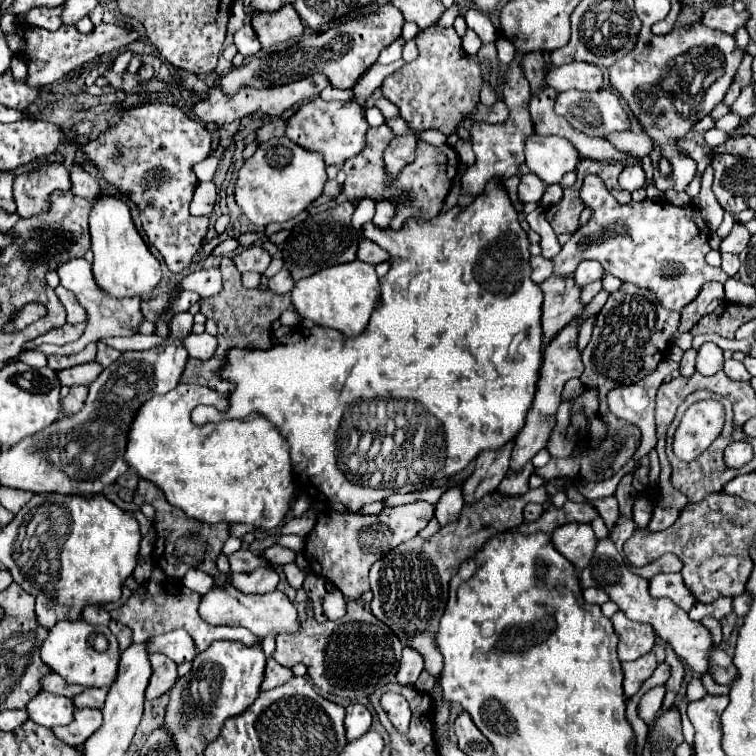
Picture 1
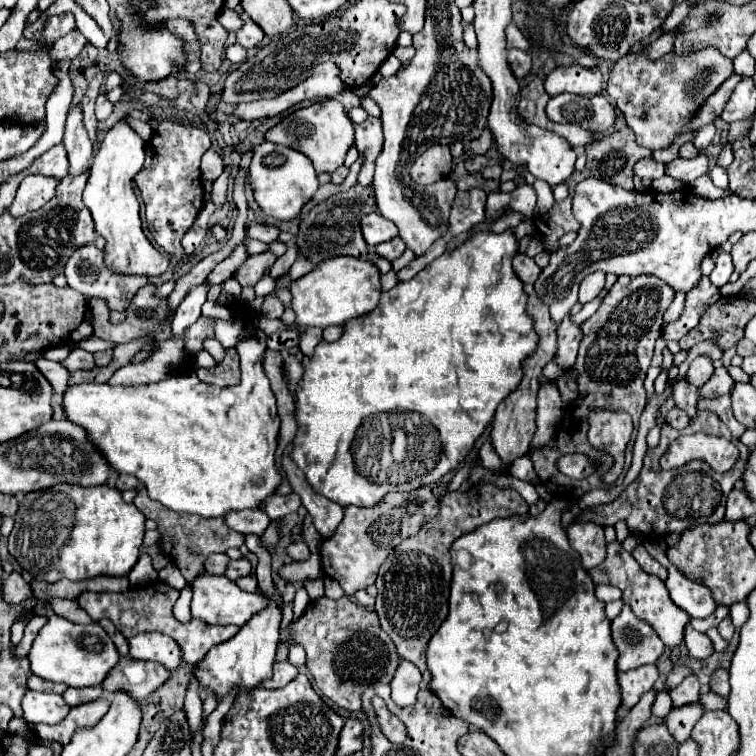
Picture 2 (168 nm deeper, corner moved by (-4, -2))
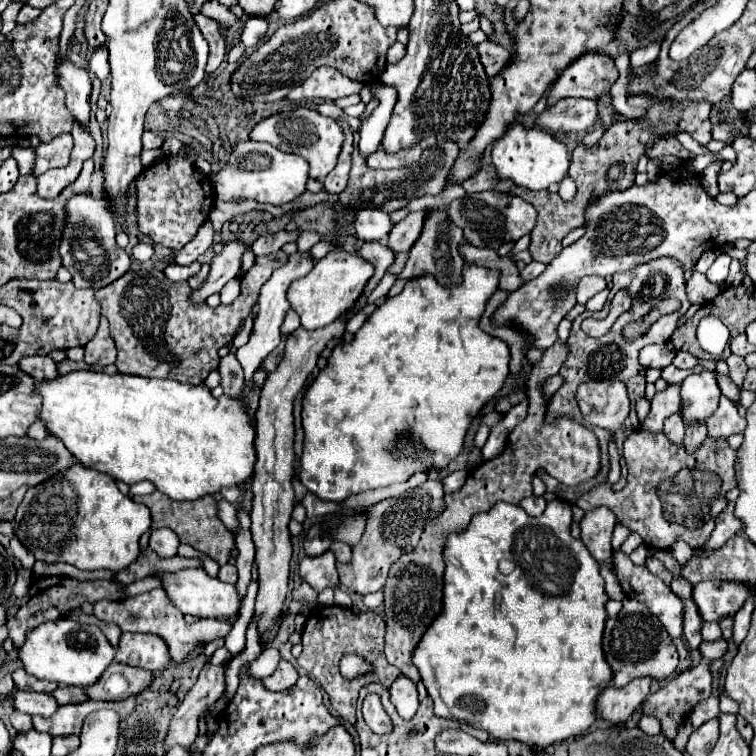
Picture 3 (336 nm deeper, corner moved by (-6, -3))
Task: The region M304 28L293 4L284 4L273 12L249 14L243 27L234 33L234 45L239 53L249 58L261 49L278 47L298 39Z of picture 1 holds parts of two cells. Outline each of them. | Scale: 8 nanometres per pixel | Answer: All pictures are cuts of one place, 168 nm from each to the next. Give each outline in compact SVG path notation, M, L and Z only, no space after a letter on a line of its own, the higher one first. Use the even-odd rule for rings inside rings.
M284 4L273 12L252 12L248 18L262 49L278 47L298 39L305 28L293 4Z
M247 18L243 27L234 33L234 45L237 47L238 52L242 53L246 58L255 55L262 49L249 18Z

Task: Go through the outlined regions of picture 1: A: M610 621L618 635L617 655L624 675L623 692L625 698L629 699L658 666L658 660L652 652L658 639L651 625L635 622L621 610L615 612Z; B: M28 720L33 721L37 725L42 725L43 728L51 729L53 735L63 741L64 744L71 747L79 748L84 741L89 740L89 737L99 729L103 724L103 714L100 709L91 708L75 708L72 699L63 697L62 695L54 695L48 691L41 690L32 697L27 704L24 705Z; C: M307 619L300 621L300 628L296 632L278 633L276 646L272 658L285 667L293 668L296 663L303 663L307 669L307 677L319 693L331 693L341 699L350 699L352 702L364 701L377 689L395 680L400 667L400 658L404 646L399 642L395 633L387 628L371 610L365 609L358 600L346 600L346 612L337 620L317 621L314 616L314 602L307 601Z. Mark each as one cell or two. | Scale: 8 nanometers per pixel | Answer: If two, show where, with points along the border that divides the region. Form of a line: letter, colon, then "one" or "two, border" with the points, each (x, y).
A: two, border (651, 652), (647, 652), (639, 658), (621, 663)
B: two, border (76, 708), (71, 719), (66, 724), (57, 725), (51, 729)
C: one

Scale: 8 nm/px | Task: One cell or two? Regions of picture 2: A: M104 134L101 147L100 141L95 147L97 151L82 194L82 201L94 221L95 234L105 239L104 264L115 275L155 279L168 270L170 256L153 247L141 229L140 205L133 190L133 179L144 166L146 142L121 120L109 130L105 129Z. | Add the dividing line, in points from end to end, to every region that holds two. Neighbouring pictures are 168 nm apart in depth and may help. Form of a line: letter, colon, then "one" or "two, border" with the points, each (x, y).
A: one

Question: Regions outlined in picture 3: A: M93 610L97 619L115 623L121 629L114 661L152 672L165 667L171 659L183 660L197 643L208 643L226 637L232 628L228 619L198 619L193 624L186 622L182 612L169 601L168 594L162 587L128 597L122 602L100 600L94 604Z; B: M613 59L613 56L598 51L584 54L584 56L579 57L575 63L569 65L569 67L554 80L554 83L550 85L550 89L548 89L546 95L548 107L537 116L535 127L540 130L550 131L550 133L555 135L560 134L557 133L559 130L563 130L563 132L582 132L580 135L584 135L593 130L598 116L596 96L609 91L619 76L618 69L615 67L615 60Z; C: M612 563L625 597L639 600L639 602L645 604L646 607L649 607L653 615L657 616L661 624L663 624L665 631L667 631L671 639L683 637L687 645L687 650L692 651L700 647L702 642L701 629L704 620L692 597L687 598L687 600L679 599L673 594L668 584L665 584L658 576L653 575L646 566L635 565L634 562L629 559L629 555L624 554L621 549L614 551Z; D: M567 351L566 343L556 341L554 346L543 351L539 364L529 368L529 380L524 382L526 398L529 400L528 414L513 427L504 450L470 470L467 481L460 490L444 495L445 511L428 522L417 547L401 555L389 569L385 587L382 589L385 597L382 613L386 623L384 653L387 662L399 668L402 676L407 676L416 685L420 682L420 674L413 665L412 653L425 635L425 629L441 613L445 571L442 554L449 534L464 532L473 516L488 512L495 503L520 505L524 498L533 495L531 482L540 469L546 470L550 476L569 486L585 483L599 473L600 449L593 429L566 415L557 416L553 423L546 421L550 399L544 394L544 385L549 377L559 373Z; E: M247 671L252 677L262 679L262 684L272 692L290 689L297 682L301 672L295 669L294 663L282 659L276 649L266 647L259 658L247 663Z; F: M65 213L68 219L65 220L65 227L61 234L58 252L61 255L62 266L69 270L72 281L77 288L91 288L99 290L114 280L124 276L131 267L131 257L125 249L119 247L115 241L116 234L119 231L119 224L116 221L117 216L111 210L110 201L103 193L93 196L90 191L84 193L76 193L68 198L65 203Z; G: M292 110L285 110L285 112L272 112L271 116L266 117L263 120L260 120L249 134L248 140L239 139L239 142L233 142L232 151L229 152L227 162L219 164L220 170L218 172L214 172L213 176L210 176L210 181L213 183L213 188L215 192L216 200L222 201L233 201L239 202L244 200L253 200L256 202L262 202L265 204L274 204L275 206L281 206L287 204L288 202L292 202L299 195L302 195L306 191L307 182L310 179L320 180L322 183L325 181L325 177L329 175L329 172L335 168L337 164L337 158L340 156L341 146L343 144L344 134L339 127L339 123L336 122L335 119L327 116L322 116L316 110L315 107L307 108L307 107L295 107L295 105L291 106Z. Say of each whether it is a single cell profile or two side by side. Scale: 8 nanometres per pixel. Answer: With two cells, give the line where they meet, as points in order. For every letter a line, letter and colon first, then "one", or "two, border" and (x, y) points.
A: two, border (122, 633), (125, 631), (148, 632), (157, 635), (165, 644), (171, 658)
B: two, border (595, 100), (587, 97), (570, 96), (564, 97), (548, 107)
C: two, border (682, 600), (683, 619), (681, 626), (683, 636)
D: one
E: two, border (281, 658), (272, 672), (261, 678)
F: one
G: two, border (249, 139), (267, 141), (282, 151), (300, 155), (308, 164), (308, 176), (310, 178)

